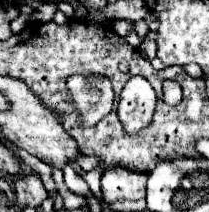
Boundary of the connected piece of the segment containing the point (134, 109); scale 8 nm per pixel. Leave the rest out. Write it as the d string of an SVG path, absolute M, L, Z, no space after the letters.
M132 76L118 102L118 118L128 134L138 134L152 120L156 108L156 92L142 76Z

